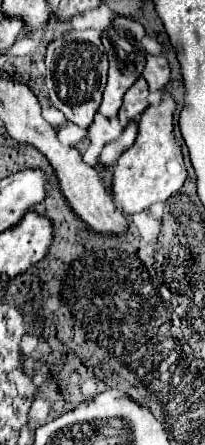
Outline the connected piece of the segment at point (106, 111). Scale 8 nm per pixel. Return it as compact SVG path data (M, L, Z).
M114 17L108 25L108 29L102 31L102 45L104 45L106 55L110 59L108 83L106 83L106 89L104 89L104 95L102 95L102 105L100 105L100 113L106 115L106 117L118 117L124 93L142 75L142 69L144 69L144 63L146 63L146 53L144 53L144 47L142 47L144 35L146 35L146 29L130 17Z

